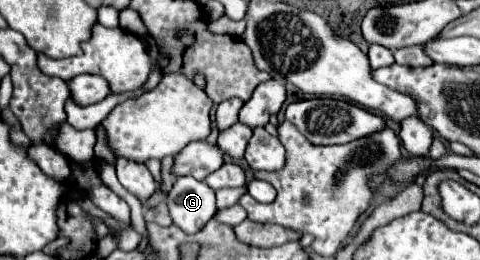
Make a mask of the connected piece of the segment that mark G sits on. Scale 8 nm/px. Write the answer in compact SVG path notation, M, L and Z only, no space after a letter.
M177 177L167 205L173 223L185 233L197 233L217 213L215 191L205 181L193 177Z

